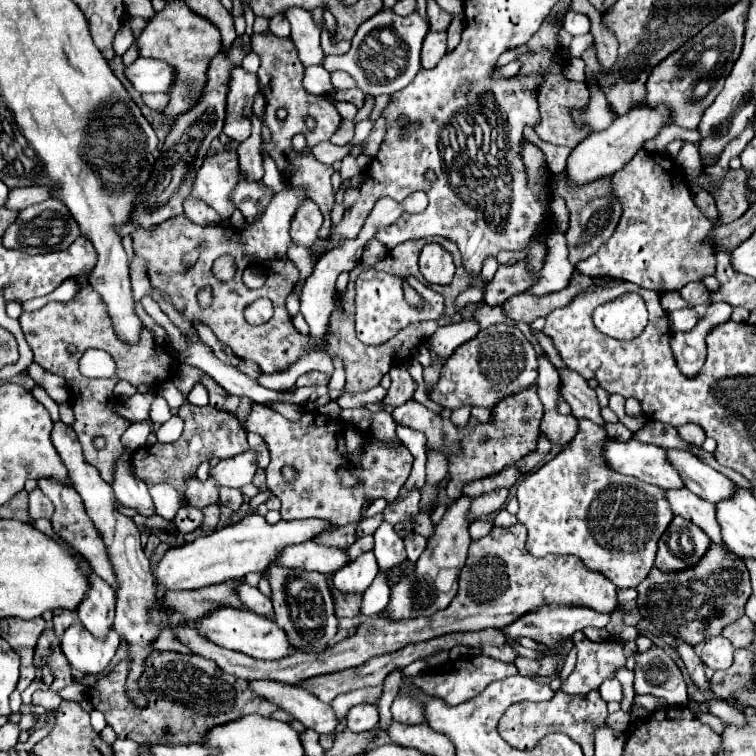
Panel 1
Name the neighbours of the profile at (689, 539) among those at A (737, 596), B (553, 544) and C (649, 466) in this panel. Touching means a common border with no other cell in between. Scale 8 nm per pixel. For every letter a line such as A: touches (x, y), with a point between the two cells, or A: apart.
A: touches (687, 567)
B: touches (659, 539)
C: apart

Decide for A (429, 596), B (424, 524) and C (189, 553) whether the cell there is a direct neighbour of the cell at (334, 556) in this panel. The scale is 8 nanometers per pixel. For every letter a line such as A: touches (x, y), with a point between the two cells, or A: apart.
A: apart
B: apart
C: touches (286, 546)

